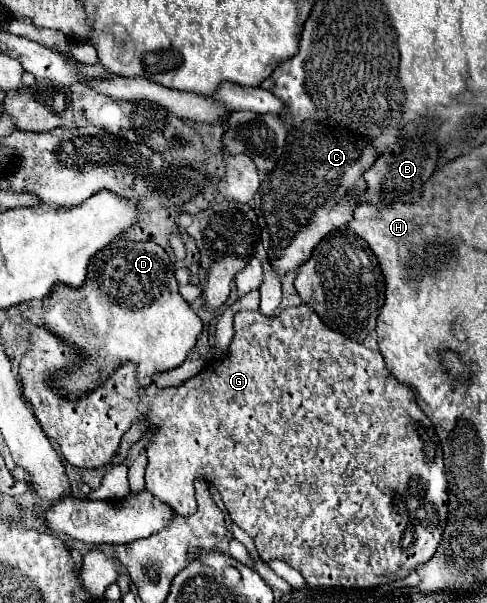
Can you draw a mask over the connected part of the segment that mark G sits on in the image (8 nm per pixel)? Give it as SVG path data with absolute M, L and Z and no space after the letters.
M306 305L290 307L280 311L276 317L264 317L258 311L240 311L234 317L234 339L228 349L228 355L220 361L210 363L202 373L188 379L180 387L166 387L160 389L158 385L140 387L138 383L138 367L132 361L122 363L104 383L100 383L96 389L80 395L78 399L66 399L58 387L52 385L52 379L62 371L72 371L78 365L82 365L82 353L58 339L54 333L50 333L46 327L34 327L28 337L28 349L20 361L20 377L22 377L22 389L24 397L30 401L34 415L46 433L50 441L54 441L60 449L60 455L66 463L78 467L78 469L98 469L102 465L108 465L110 459L116 455L116 449L120 445L120 437L134 425L134 423L148 423L148 441L146 441L146 491L150 491L154 497L160 497L166 505L170 505L178 515L188 517L194 513L194 481L200 477L202 481L216 487L220 493L226 511L230 513L232 521L244 529L256 543L258 555L262 561L280 559L286 561L290 567L302 573L306 583L310 587L376 587L382 583L392 583L396 579L404 579L408 573L412 573L418 565L432 559L436 549L440 547L440 537L444 533L444 525L448 521L448 481L444 471L444 455L442 445L436 437L434 425L424 415L424 411L418 407L414 399L414 391L398 383L396 377L388 371L384 359L380 353L370 351L368 347L346 339L344 335L328 329L320 317Z

